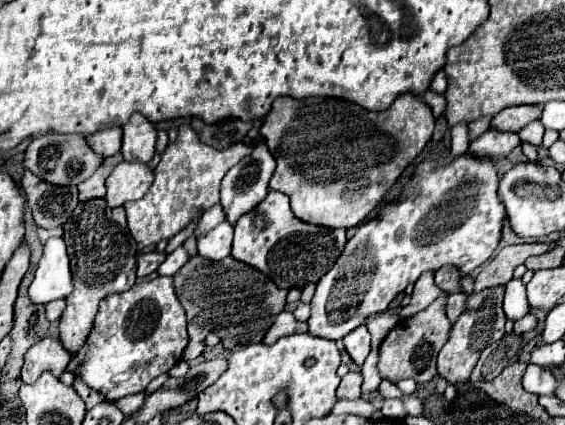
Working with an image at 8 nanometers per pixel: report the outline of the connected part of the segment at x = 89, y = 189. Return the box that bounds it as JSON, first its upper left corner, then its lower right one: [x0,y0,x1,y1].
[78,153,122,201]

